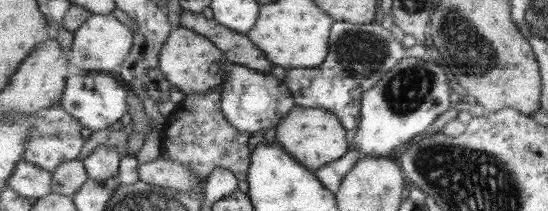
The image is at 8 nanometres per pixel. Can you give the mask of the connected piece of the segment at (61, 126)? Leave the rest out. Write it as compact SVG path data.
M61 103L58 107L45 110L45 115L40 113L32 118L30 143L28 143L26 155L23 157L23 159L52 172L63 163L79 159L82 147L87 140L83 139L83 135L81 135L83 126L79 123L79 120L65 110Z

